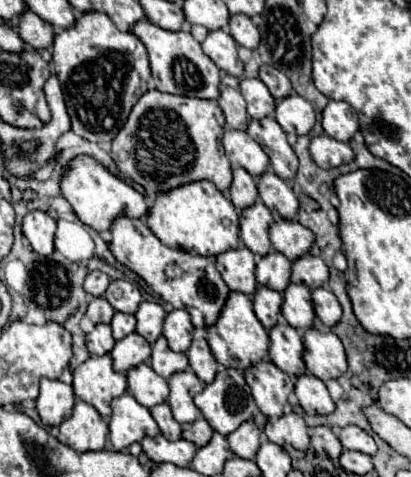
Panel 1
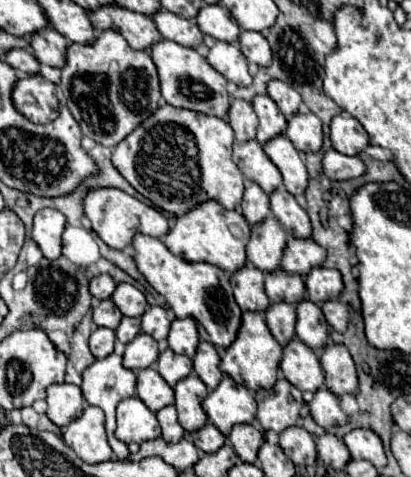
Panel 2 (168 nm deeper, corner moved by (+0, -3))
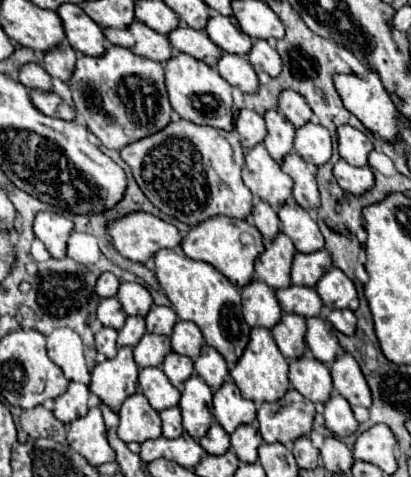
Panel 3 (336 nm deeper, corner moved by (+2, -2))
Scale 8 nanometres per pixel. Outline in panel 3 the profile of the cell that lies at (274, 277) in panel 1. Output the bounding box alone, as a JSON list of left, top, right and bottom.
[275,285,321,317]

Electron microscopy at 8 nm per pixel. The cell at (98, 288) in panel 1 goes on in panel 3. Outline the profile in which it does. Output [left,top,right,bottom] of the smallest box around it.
[95,273,119,299]

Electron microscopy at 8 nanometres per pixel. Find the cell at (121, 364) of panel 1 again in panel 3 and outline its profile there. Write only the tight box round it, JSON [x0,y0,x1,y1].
[133,333,171,369]

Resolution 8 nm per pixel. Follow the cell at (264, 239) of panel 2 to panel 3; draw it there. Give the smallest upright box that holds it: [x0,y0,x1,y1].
[255,233,295,287]

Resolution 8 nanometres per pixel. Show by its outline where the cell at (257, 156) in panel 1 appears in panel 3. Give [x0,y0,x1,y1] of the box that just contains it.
[243,143,293,209]

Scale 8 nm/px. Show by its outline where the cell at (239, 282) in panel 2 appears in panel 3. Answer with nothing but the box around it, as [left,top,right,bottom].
[241,277,281,329]

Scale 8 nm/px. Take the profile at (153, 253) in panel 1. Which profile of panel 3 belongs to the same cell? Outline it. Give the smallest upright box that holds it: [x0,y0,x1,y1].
[153,249,251,365]

